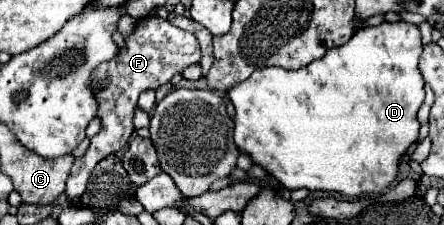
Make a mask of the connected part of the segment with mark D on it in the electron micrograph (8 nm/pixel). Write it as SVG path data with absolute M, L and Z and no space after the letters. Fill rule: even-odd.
M399 21L399 23L383 23L379 27L363 27L353 33L353 37L337 47L331 49L323 59L317 59L297 71L287 71L287 69L277 69L277 67L265 67L257 69L249 79L241 81L239 85L233 85L233 89L227 91L233 107L235 107L235 145L239 153L245 153L251 157L251 161L259 167L263 167L269 175L273 175L287 191L293 189L309 189L309 191L337 191L345 197L359 197L359 195L371 195L371 193L383 193L395 179L399 171L399 161L409 149L411 143L419 139L419 121L417 121L417 111L425 99L423 91L423 75L419 71L419 57L423 53L423 43L421 43L421 33L417 25Z

